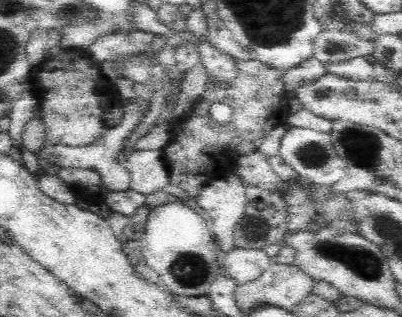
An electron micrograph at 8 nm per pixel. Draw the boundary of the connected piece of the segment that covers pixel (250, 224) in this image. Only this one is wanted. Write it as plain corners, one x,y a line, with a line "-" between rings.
247,185
245,190
248,198
248,205
244,217
238,223
235,235
236,248
276,250
287,247
286,238
286,202
281,193
270,193
260,187

